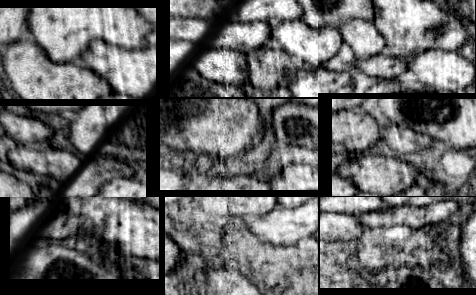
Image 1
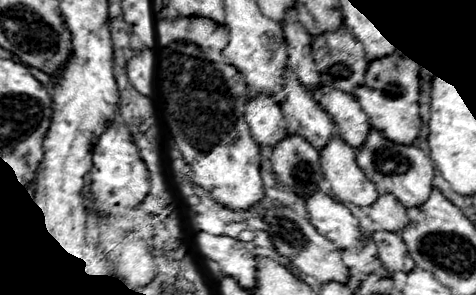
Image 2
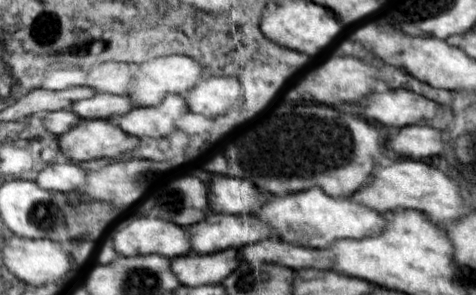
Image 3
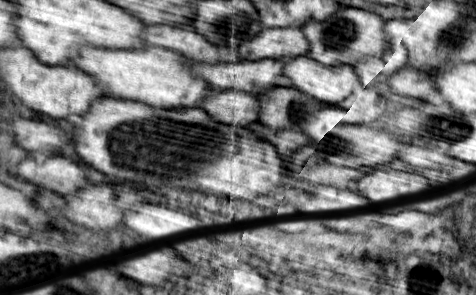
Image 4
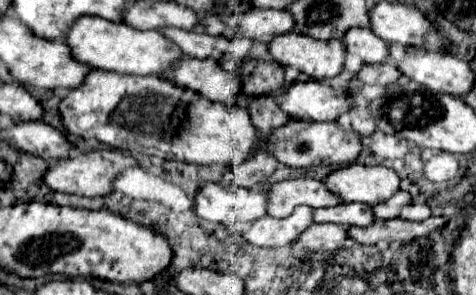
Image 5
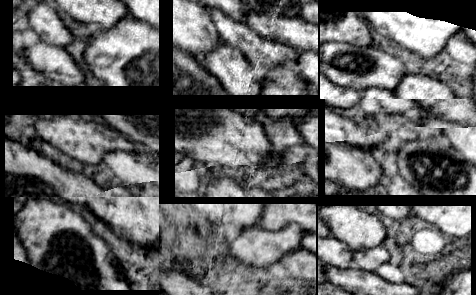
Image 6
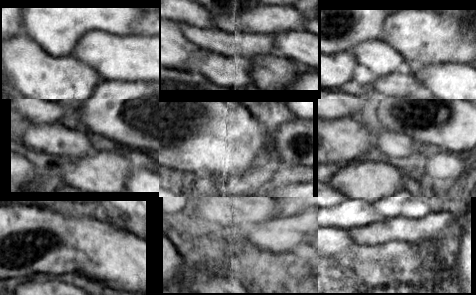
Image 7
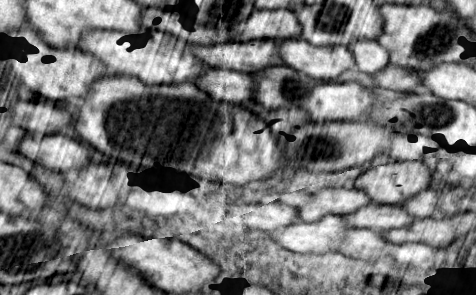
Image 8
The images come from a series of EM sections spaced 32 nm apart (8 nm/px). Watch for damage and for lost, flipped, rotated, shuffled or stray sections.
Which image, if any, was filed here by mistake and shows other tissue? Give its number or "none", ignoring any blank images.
none

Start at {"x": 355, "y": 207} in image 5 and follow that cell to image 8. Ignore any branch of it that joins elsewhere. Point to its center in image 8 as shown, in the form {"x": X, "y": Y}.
{"x": 379, "y": 217}

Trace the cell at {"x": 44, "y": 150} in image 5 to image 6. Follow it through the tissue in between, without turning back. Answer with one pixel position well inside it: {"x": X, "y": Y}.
{"x": 52, "y": 62}

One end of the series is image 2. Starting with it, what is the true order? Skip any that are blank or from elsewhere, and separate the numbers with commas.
2, 3, 8, 4, 1, 7, 6, 5

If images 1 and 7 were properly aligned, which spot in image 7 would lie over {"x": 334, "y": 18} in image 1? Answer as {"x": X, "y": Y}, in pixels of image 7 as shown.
{"x": 352, "y": 44}

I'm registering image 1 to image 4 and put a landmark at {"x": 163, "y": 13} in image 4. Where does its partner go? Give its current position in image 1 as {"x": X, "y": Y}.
{"x": 190, "y": 7}

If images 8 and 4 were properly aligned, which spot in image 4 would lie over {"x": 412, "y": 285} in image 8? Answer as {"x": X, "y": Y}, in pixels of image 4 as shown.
{"x": 409, "y": 254}

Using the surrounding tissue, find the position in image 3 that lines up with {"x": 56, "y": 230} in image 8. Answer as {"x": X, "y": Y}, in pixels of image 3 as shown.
{"x": 380, "y": 30}

